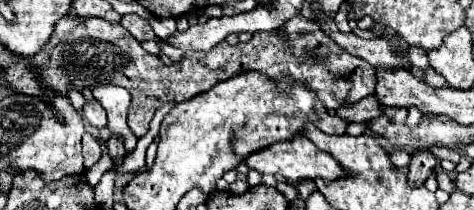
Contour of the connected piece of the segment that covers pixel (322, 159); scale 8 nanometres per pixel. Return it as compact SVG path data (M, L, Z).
M303 133L295 135L293 139L279 141L279 143L273 143L271 147L259 149L259 151L247 155L247 159L243 159L243 163L249 169L255 169L259 173L273 173L273 175L279 173L289 183L295 183L299 179L317 179L317 177L321 177L323 181L333 181L333 179L345 175L341 165L333 159L333 155L327 153L327 151L321 151L319 147L315 147L315 143L311 143Z

